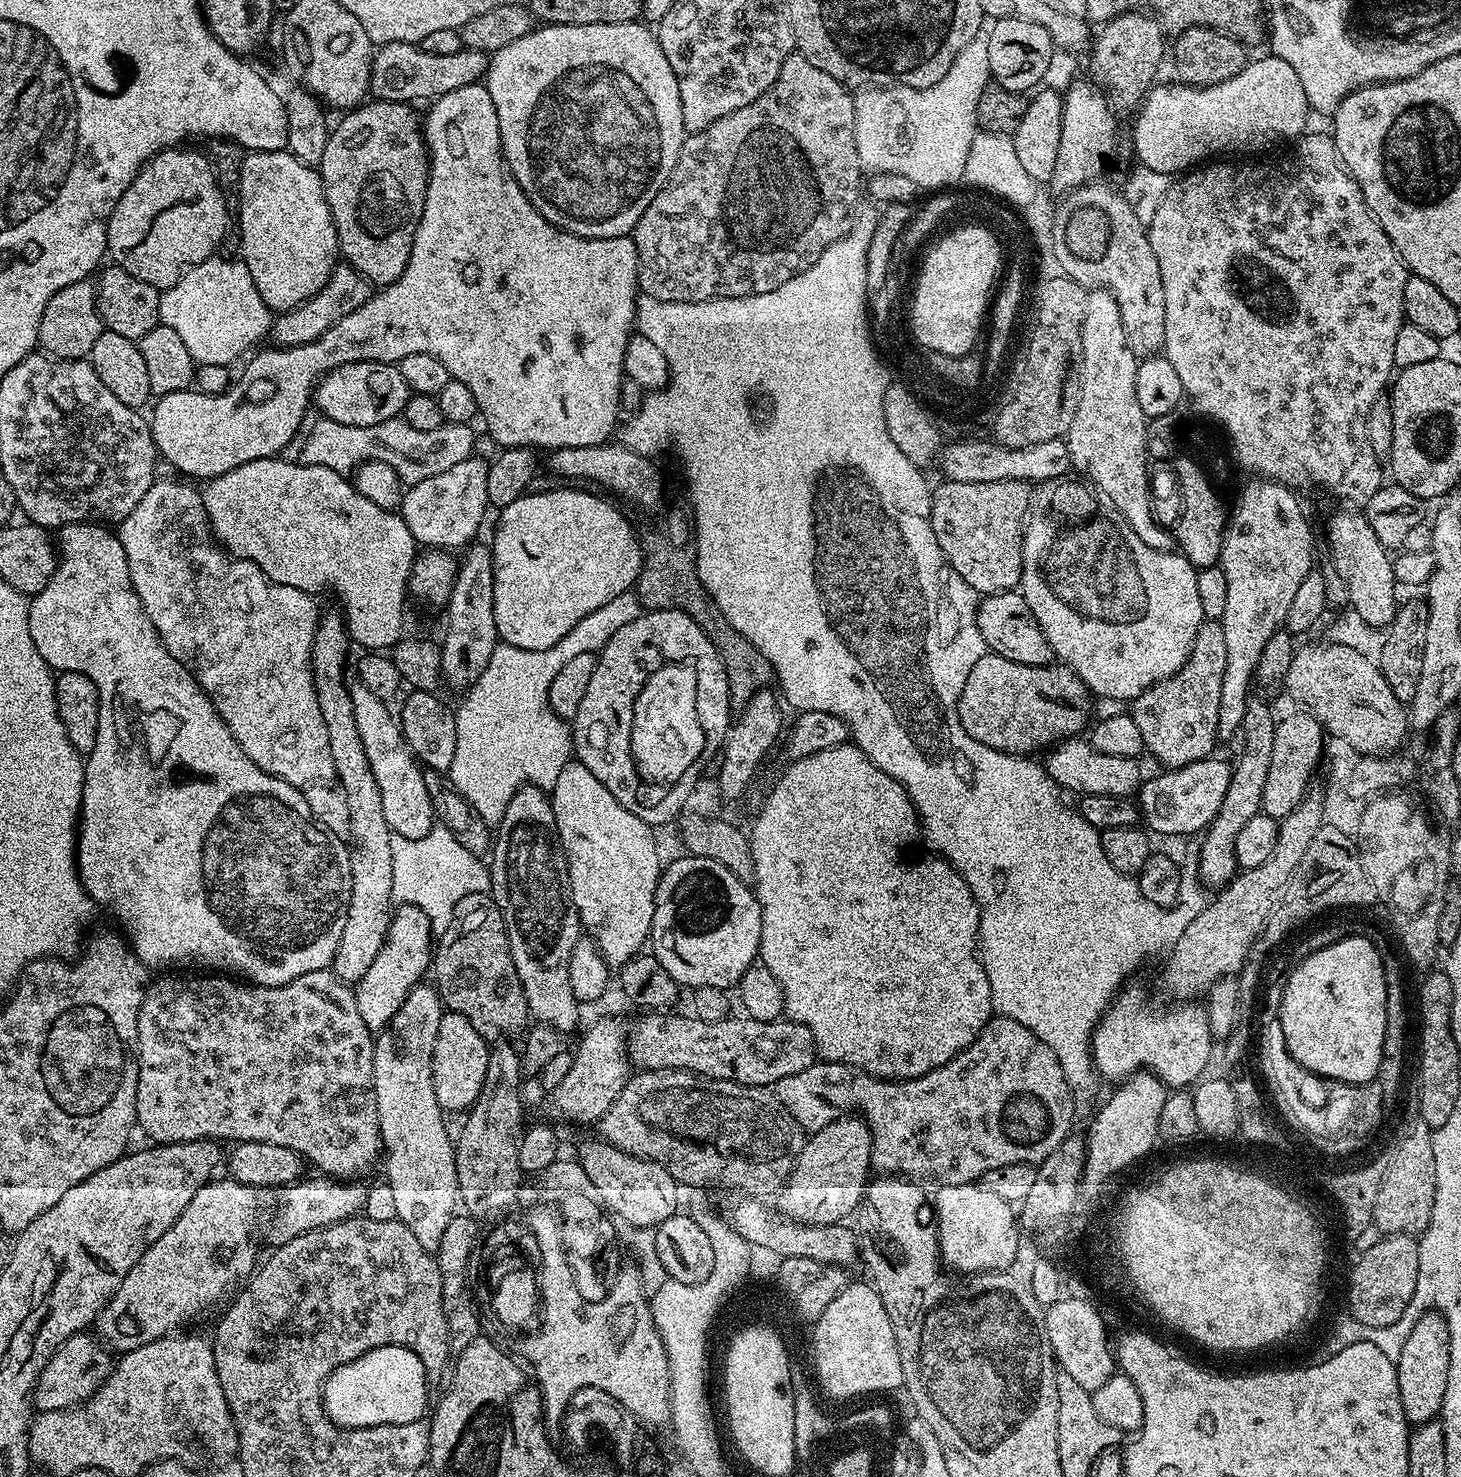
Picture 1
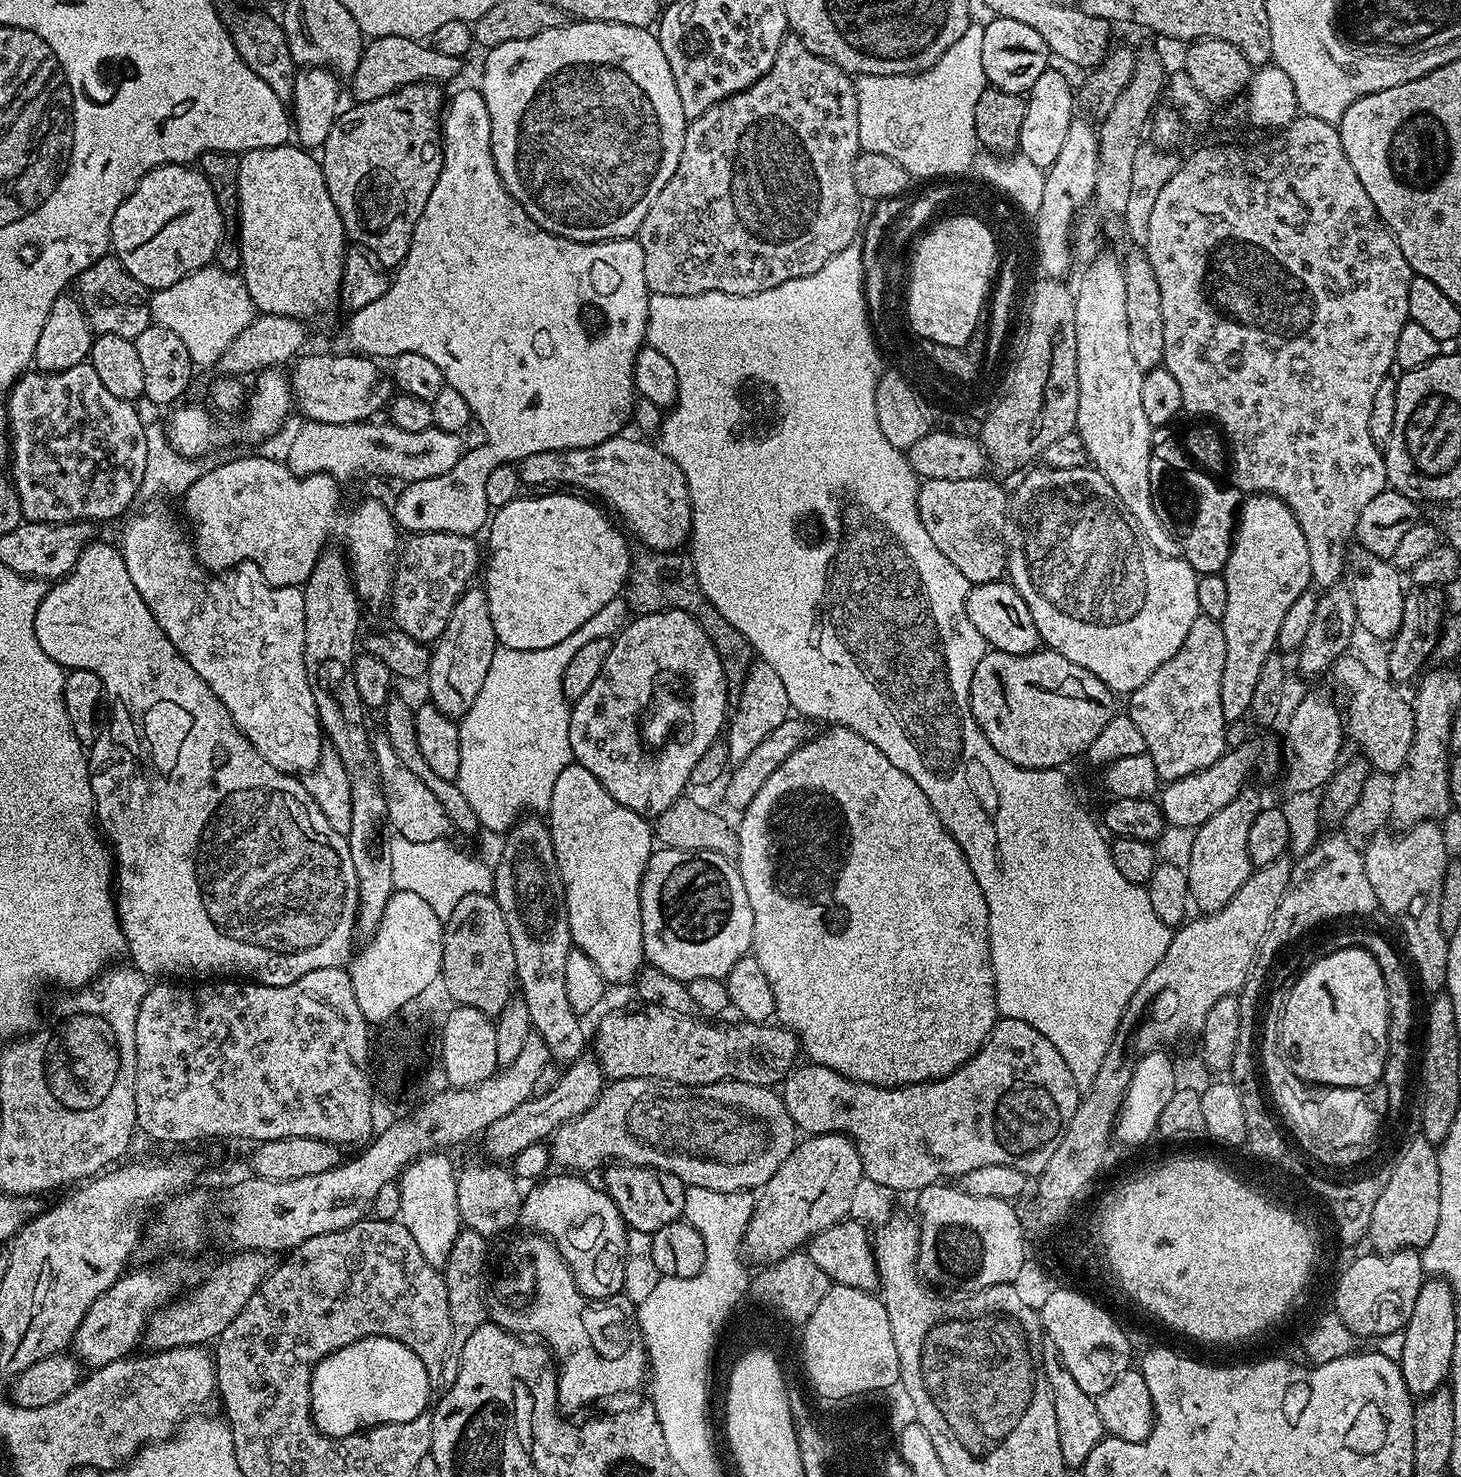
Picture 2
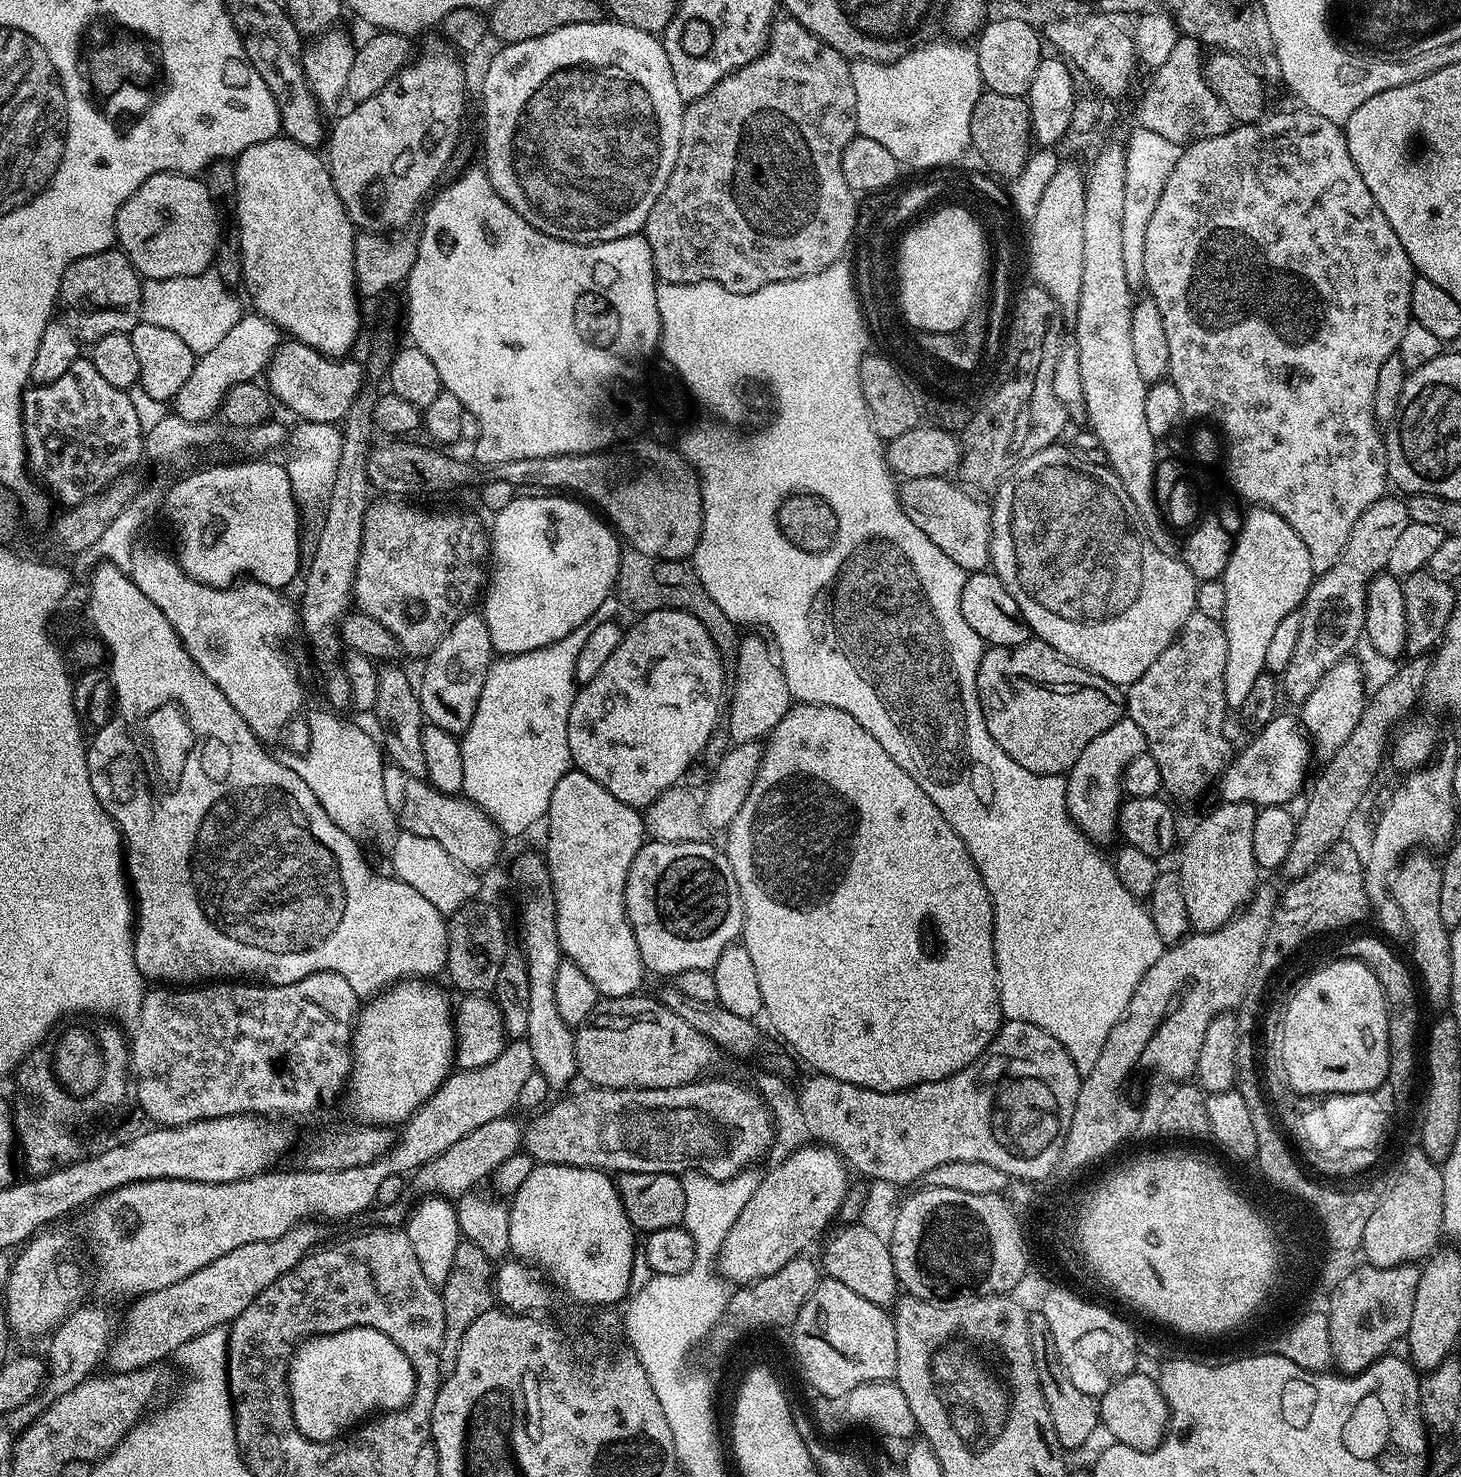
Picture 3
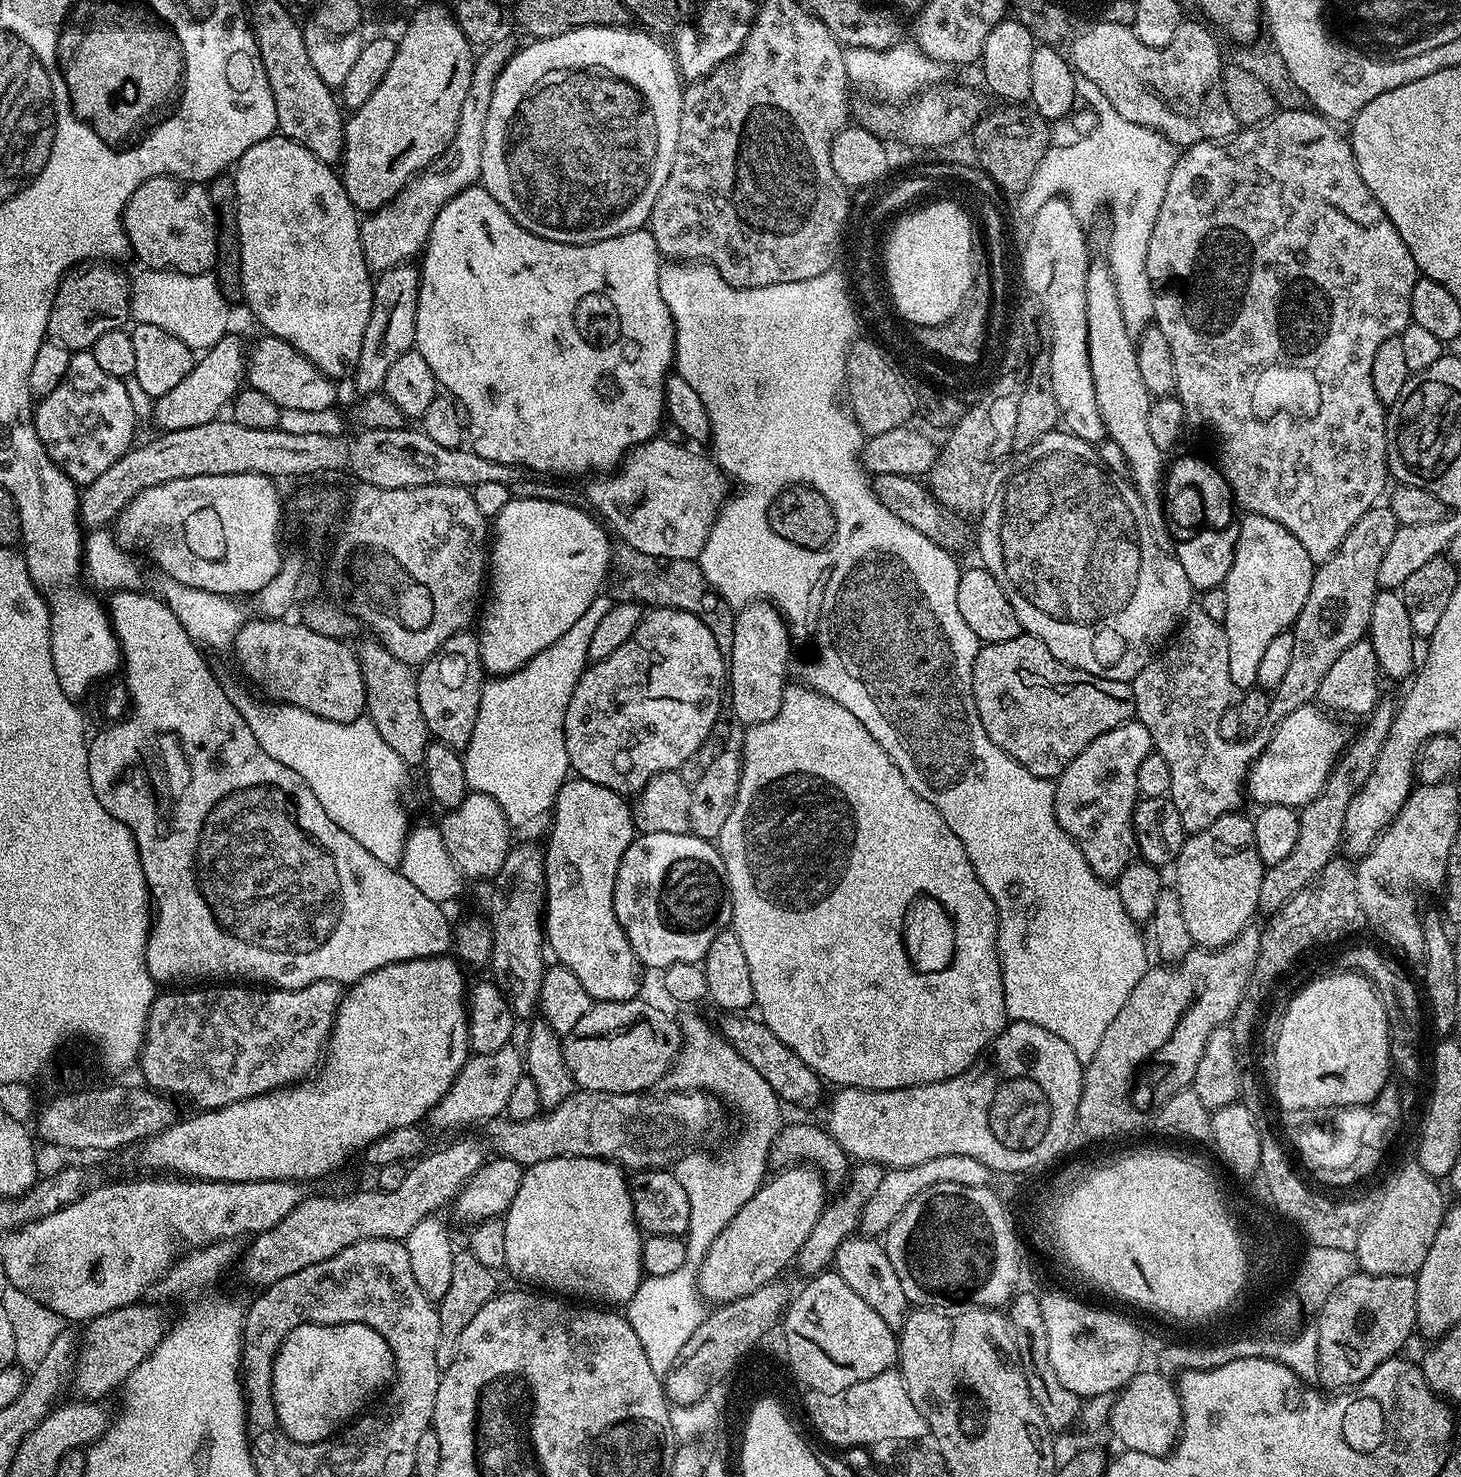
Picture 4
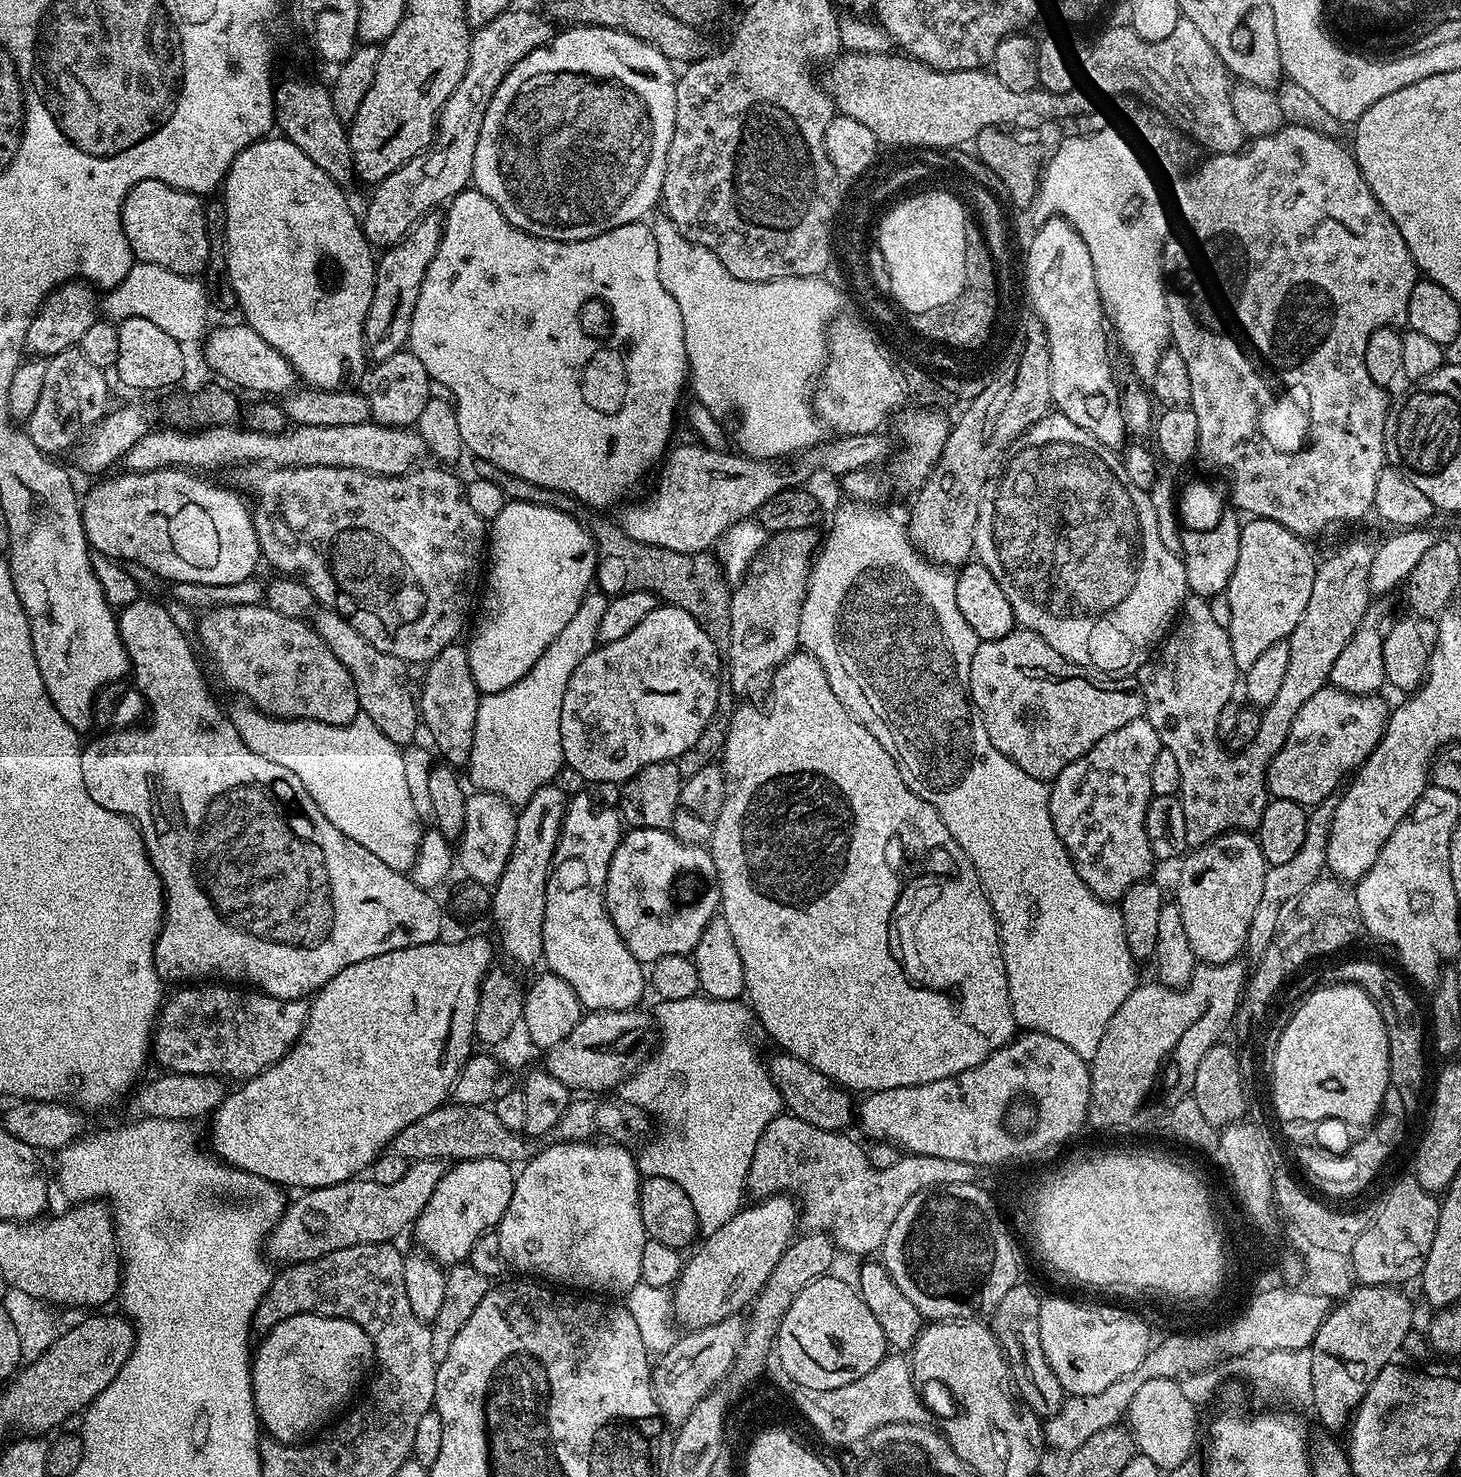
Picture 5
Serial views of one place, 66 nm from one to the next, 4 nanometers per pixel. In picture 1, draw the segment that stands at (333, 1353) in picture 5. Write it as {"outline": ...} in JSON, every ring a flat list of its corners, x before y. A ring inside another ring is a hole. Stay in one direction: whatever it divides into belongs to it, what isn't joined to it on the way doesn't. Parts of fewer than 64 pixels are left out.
{"outline":[[393,1344,375,1348,338,1366,324,1381,323,1390,325,1417,341,1430,409,1424,424,1420,429,1411,430,1385,424,1363,418,1354]]}

